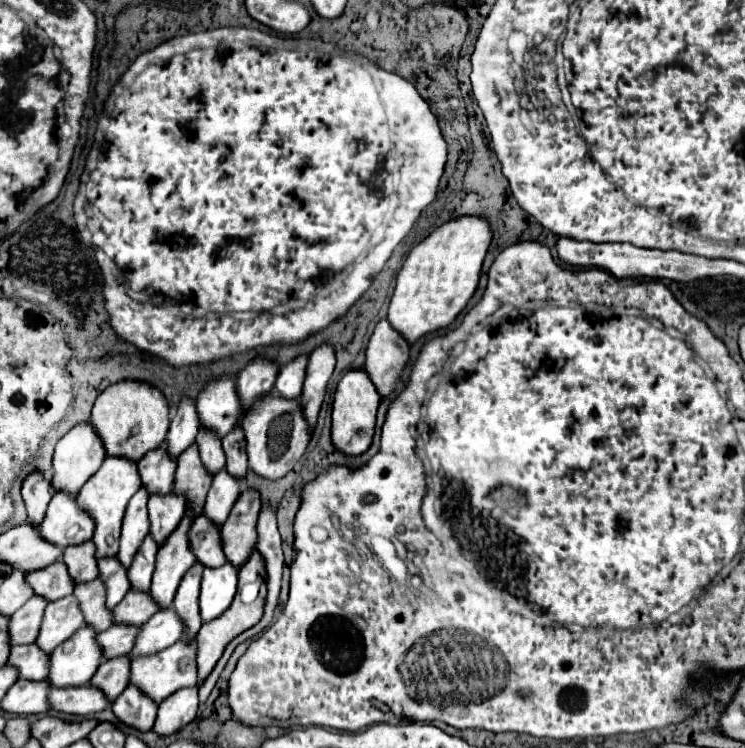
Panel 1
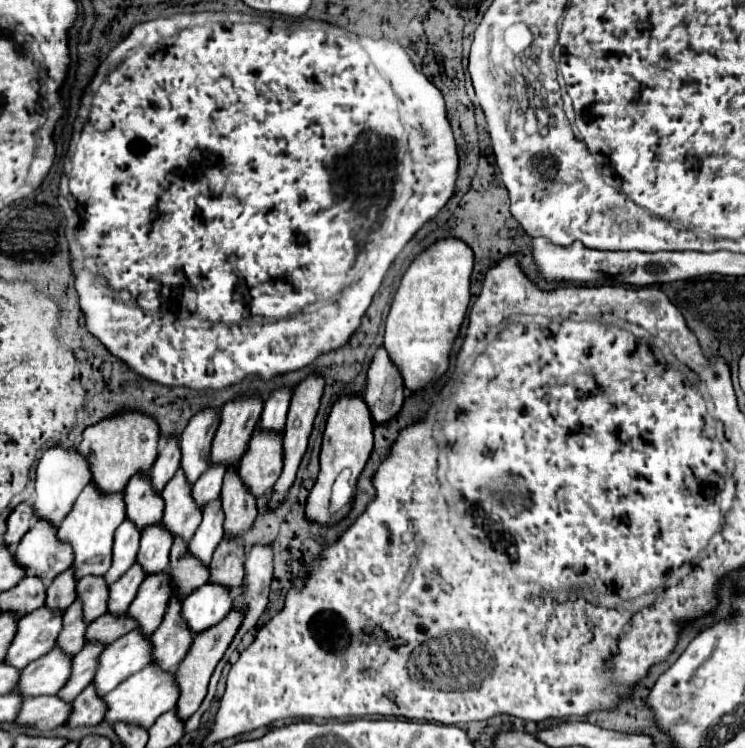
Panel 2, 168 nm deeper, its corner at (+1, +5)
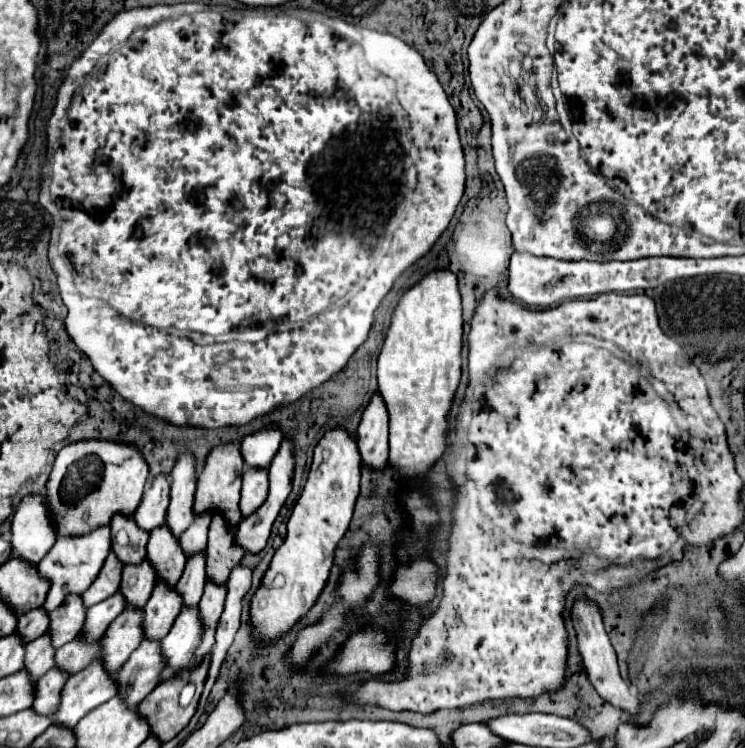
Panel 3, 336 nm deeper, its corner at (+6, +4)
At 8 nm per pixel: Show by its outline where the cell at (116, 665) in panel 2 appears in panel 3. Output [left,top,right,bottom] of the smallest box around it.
[51,658,117,726]

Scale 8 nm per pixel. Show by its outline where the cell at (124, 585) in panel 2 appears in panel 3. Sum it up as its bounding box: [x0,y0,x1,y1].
[83,590,125,640]

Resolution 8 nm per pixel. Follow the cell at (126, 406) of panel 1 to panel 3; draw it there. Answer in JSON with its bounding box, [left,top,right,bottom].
[47,440,149,534]

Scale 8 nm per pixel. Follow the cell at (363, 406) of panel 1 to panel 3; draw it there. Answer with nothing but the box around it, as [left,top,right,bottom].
[251,428,361,640]

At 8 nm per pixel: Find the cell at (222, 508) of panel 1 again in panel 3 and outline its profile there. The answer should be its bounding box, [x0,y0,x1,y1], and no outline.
[177,550,205,606]

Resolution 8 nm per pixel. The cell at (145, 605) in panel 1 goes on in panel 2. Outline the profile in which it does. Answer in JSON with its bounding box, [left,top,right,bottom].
[86,615,134,645]

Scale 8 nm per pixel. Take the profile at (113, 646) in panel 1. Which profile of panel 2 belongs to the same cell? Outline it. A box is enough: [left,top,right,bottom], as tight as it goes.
[58,643,104,703]

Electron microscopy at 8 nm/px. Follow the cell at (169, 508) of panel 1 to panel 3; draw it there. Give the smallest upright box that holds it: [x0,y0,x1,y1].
[121,558,157,608]

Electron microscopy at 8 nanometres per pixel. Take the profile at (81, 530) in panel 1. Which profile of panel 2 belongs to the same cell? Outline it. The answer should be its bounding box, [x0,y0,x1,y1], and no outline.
[14,523,70,581]

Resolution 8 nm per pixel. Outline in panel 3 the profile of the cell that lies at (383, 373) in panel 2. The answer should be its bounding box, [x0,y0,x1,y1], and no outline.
[357,392,389,468]

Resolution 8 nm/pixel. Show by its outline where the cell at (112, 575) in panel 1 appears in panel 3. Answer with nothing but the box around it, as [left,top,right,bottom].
[49,596,87,648]

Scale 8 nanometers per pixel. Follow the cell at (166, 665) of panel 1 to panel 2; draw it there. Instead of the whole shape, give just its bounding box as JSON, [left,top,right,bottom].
[104,665,178,729]

